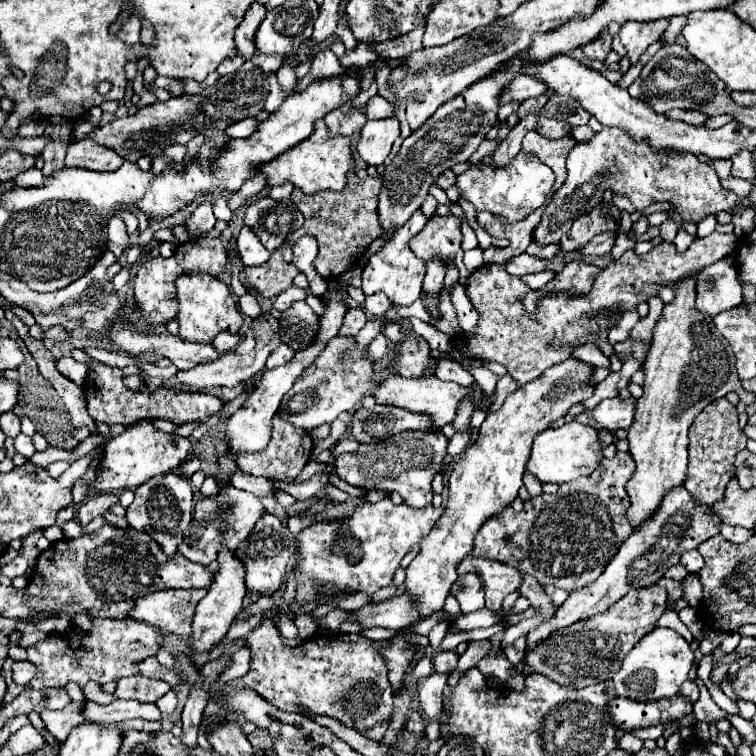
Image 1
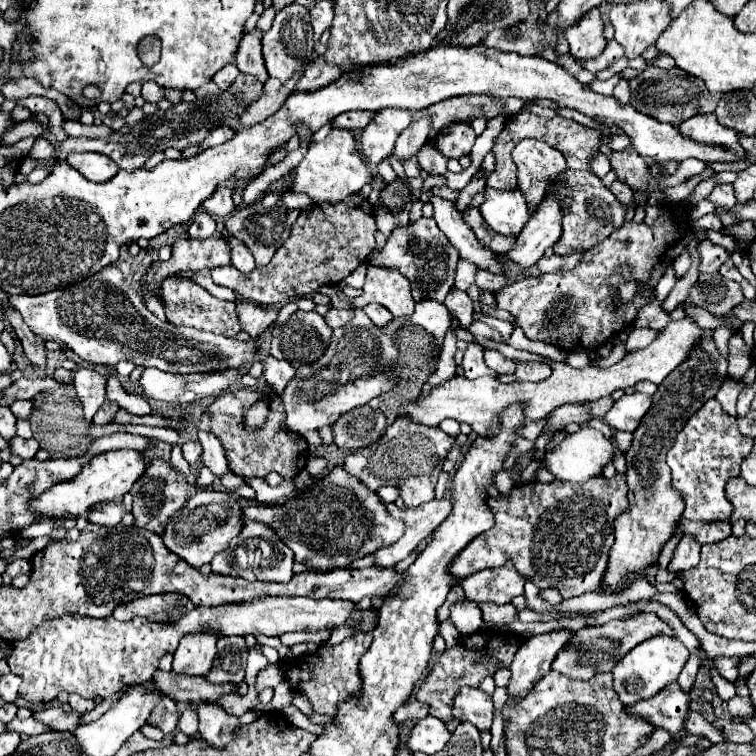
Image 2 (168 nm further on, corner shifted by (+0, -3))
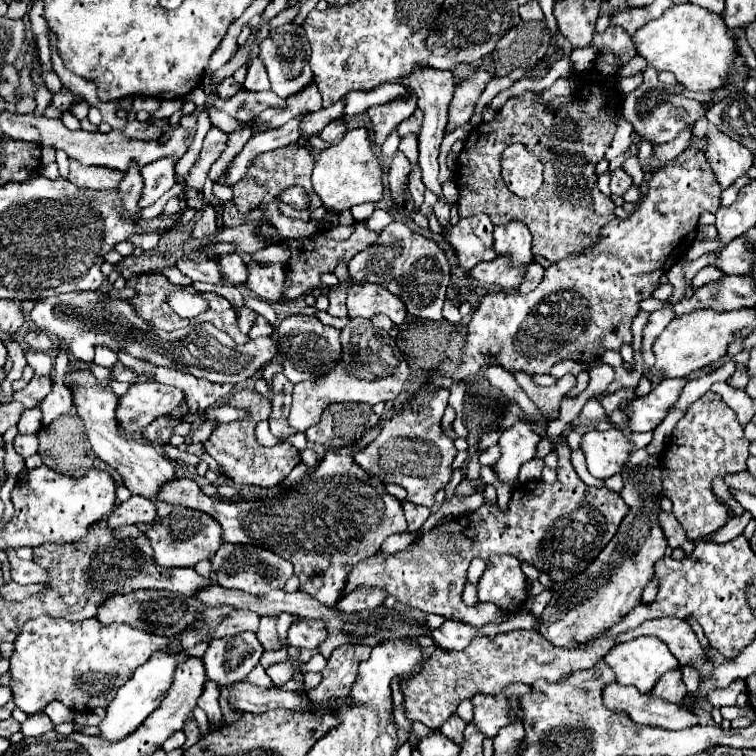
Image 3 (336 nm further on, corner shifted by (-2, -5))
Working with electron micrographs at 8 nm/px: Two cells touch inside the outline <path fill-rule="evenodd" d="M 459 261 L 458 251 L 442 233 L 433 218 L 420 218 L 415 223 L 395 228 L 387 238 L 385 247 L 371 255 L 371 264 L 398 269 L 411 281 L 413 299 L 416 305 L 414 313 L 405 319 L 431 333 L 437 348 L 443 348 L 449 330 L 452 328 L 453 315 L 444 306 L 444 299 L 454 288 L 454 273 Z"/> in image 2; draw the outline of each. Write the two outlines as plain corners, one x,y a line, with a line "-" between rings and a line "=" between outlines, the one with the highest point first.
420,218
415,223
395,228
387,238
385,247
371,255
371,264
398,269
411,281
413,299
434,299
443,303
445,297
454,288
454,273
459,261
458,251
442,233
433,218
=
420,299
416,302
414,313
405,319
431,333
437,348
443,348
449,330
452,328
453,315
443,303
434,299

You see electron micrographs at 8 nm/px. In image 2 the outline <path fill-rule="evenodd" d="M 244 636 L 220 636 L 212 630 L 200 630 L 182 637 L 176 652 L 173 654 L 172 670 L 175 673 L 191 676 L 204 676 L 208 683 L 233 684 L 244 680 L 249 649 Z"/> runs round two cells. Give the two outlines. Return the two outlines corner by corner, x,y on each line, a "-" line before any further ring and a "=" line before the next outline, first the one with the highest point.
200,630
189,633
182,637
176,652
173,654
172,670
175,673
188,674
191,676
205,676
210,672
214,656
217,653
217,641
221,637
218,632
212,630
=
221,636
217,641
217,653
213,665
204,679
212,684
233,684
244,680
249,649
244,636

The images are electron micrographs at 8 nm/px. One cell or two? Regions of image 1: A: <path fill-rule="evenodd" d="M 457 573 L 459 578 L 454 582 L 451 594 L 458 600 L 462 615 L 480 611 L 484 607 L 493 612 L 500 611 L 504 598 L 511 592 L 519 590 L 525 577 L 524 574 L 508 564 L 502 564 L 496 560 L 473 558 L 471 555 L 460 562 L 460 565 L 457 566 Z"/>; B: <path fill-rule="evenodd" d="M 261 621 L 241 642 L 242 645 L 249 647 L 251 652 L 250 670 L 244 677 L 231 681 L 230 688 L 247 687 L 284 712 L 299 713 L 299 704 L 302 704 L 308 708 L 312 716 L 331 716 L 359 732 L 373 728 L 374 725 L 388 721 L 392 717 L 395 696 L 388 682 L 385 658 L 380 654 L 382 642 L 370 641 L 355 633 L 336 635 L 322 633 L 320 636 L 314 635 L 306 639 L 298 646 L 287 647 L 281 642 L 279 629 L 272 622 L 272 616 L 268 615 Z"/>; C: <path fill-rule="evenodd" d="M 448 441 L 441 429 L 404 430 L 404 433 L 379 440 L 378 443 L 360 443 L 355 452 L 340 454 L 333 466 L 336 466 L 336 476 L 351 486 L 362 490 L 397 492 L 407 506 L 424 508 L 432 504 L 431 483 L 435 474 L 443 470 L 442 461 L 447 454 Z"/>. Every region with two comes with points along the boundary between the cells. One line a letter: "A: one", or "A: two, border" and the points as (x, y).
A: two, border (459, 576), (468, 572), (475, 573), (478, 576), (484, 592), (485, 606)
B: one
C: one

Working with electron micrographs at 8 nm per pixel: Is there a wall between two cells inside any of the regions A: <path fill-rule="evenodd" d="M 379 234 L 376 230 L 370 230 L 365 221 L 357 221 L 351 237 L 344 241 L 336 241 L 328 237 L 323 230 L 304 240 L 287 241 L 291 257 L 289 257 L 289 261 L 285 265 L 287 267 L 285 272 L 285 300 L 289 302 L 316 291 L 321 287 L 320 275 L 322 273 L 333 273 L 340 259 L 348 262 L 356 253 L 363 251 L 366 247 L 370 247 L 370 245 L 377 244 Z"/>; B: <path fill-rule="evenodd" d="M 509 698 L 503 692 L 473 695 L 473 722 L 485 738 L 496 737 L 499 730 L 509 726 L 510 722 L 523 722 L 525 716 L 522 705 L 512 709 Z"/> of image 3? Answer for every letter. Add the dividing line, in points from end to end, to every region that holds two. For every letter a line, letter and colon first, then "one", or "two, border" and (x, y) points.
A: one
B: one

